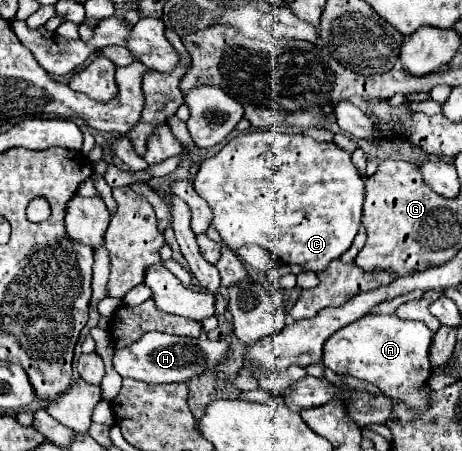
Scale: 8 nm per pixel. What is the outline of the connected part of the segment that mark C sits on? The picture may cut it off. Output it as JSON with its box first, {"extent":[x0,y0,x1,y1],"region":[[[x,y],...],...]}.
{"extent":[192,131,364,271],"region":[[[256,131],[256,133],[246,133],[246,135],[238,135],[234,137],[218,155],[206,159],[194,181],[192,187],[196,189],[196,193],[208,203],[208,207],[212,209],[214,217],[212,217],[212,227],[220,233],[222,241],[226,247],[230,247],[232,251],[238,251],[242,245],[252,243],[252,245],[260,245],[264,247],[276,261],[280,263],[296,263],[306,267],[308,271],[324,271],[328,267],[328,263],[332,259],[338,259],[344,251],[348,251],[348,247],[354,241],[354,235],[360,227],[360,219],[362,219],[362,201],[364,201],[364,179],[358,175],[358,169],[352,165],[350,161],[350,153],[338,149],[334,143],[318,143],[312,137],[306,135],[286,135],[286,133],[278,133],[278,131]]]}

